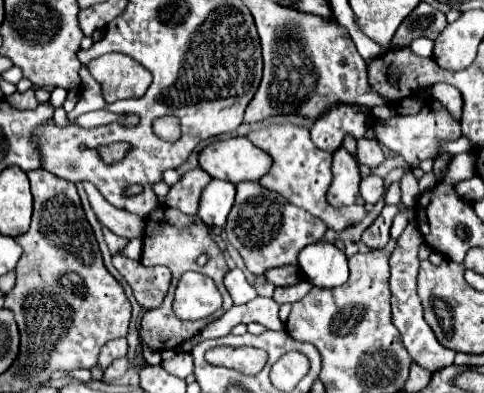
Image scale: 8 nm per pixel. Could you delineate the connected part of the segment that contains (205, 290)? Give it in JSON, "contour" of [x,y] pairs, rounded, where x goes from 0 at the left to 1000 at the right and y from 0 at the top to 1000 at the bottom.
{"contour":[[[388,690],[372,705],[355,786],[368,812],[405,817],[438,802],[459,781],[459,756],[438,710],[417,695]]]}

